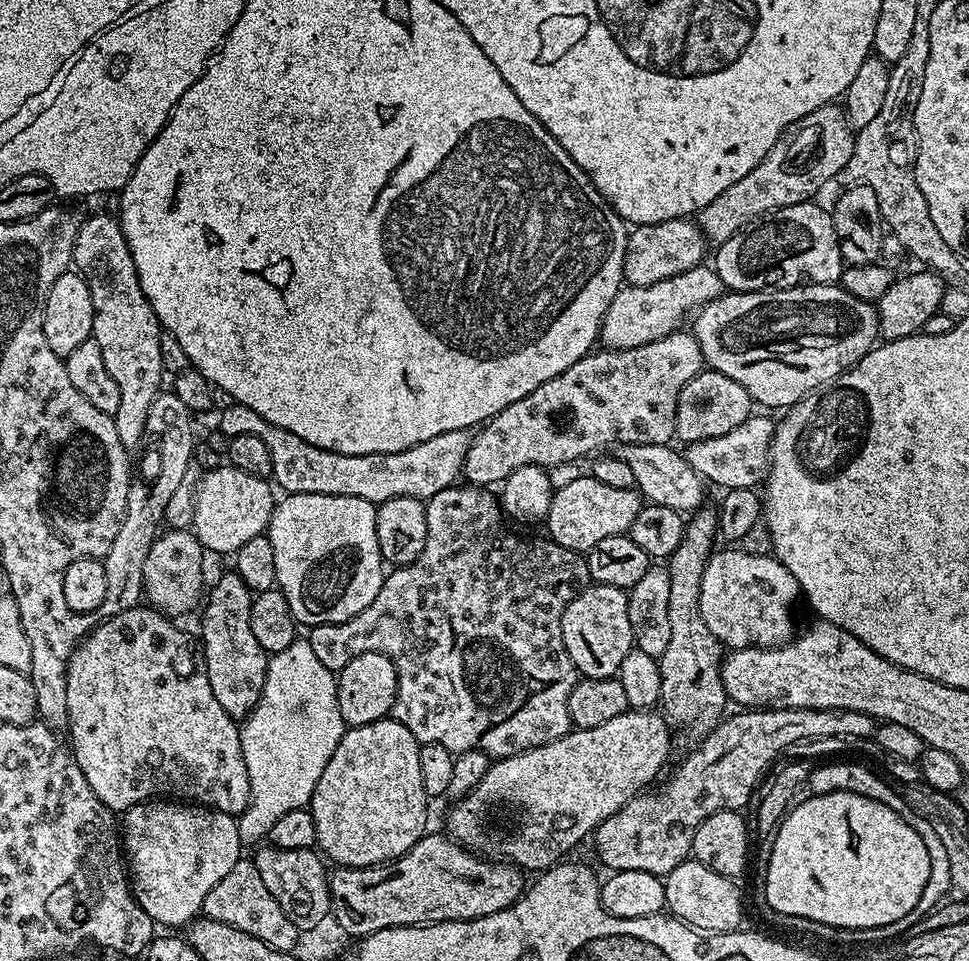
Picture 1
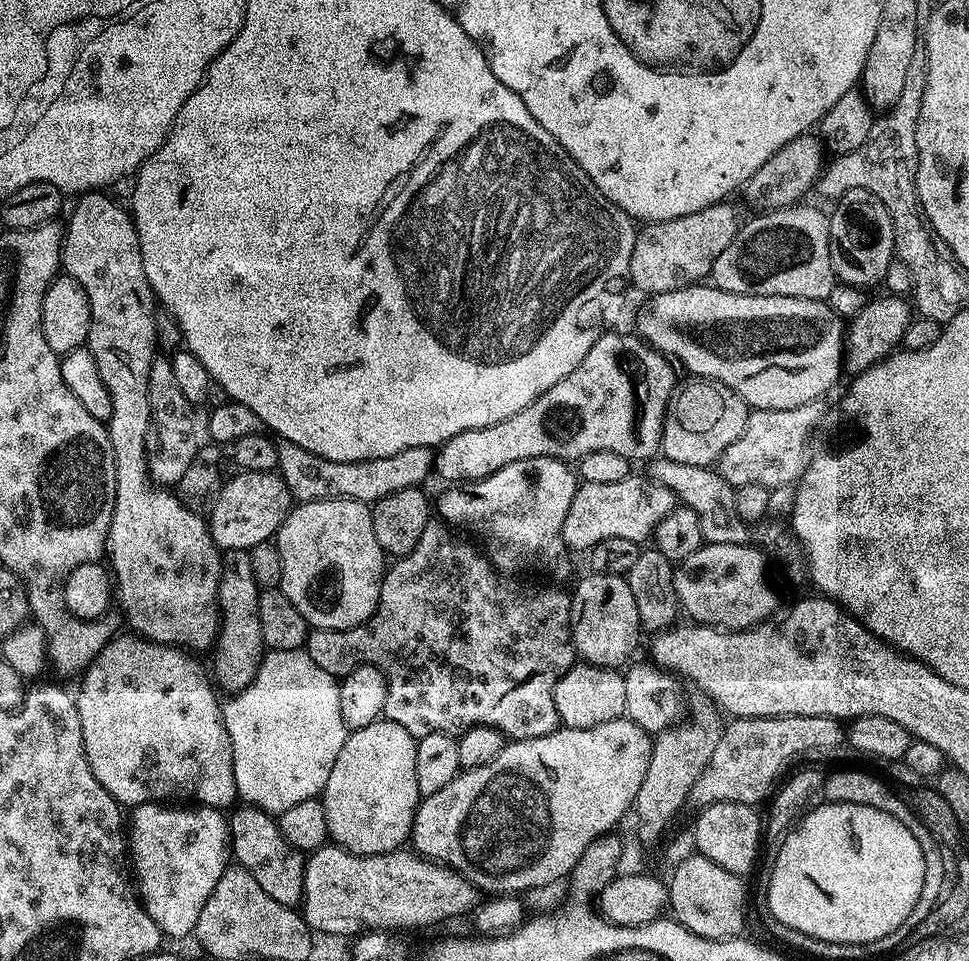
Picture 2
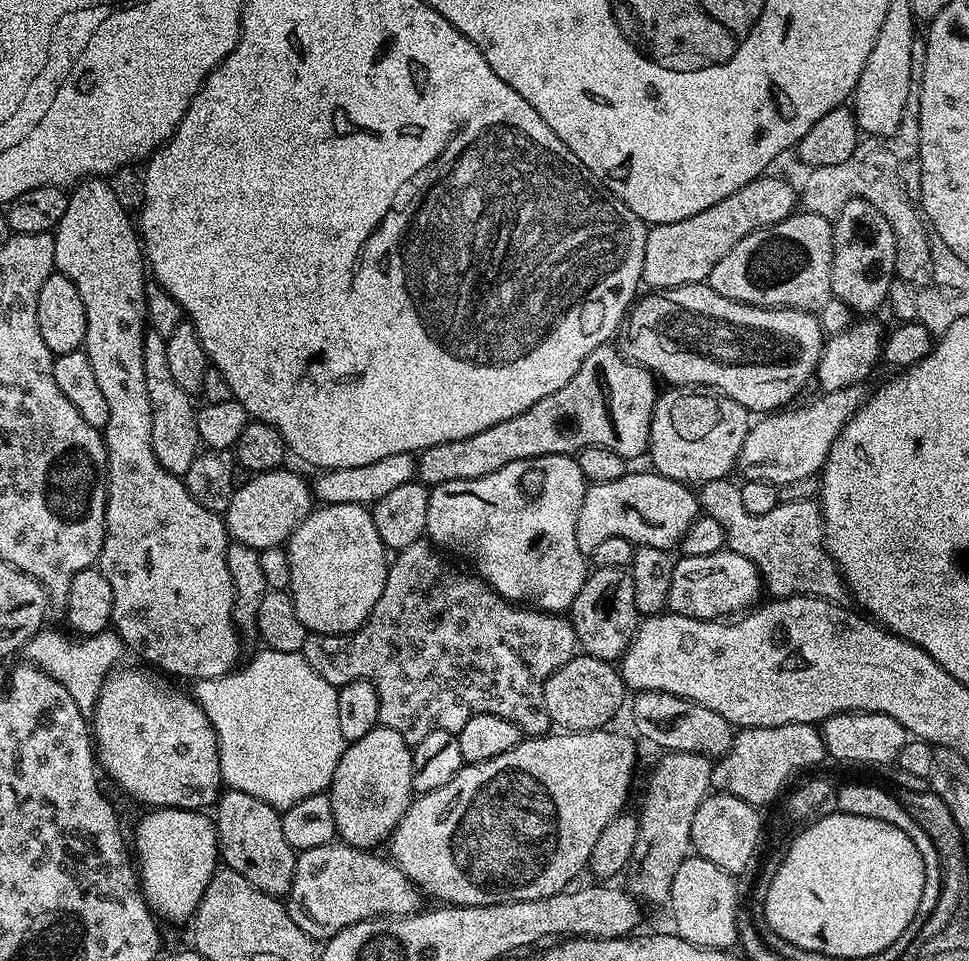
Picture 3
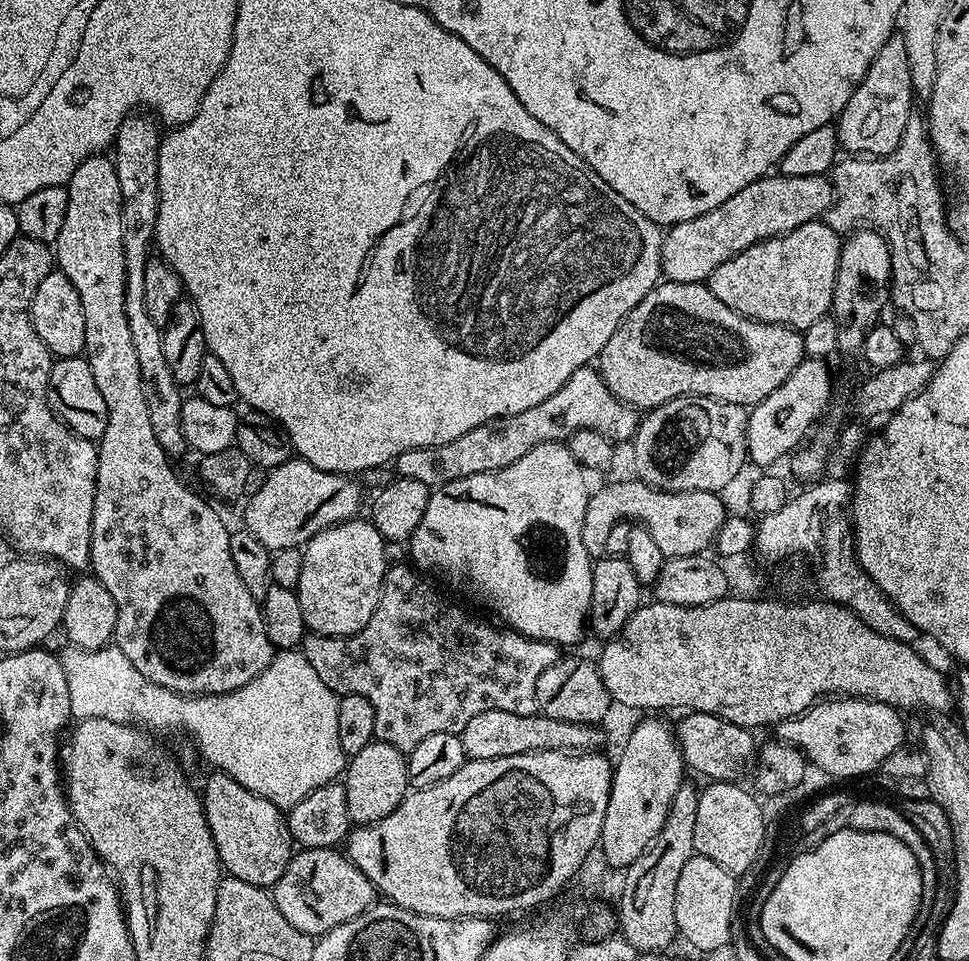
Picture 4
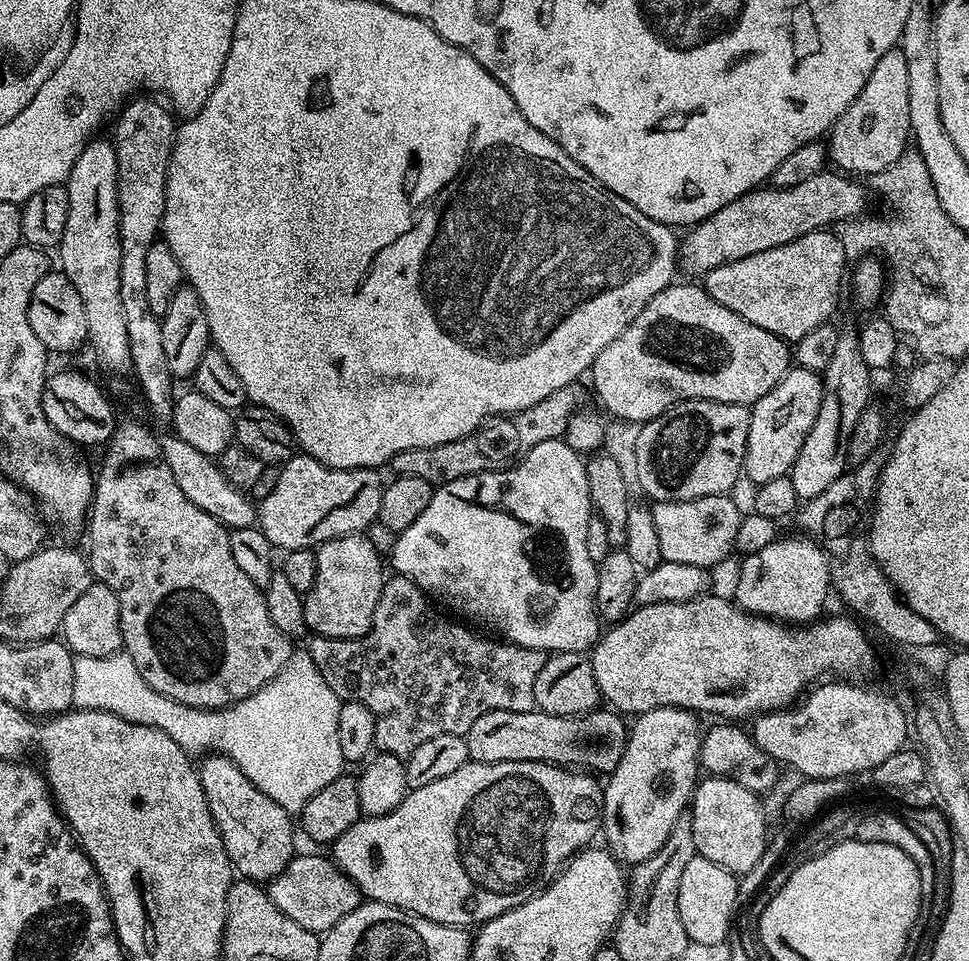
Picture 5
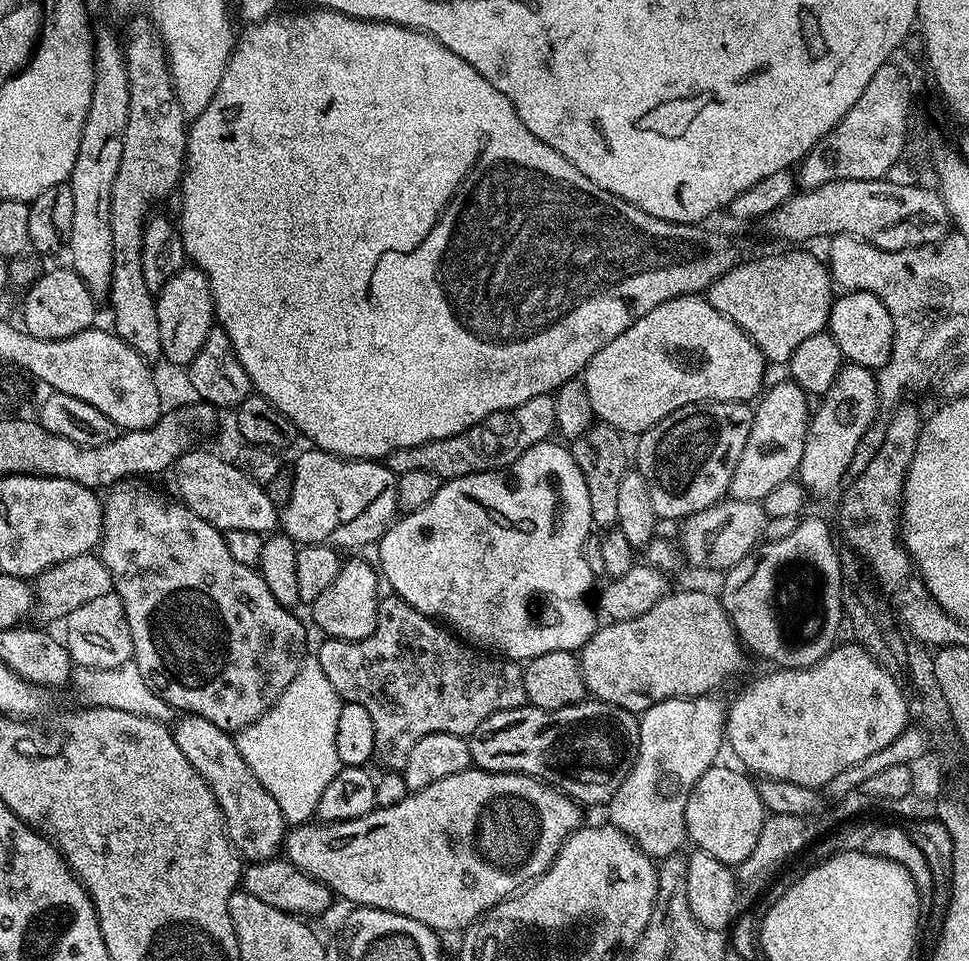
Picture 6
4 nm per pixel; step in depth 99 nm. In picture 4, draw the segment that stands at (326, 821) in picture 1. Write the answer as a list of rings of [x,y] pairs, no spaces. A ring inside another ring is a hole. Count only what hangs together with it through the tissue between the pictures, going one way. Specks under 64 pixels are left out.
[[[375,739],[347,761],[342,783],[353,825],[377,824],[382,818],[389,816],[410,791],[405,753],[392,744]]]

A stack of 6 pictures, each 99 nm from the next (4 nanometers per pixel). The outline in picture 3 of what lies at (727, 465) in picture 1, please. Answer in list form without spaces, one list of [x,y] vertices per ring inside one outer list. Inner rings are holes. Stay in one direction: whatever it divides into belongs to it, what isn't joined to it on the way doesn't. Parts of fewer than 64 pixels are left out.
[[[863,383],[846,386],[845,389],[825,392],[805,408],[791,407],[775,414],[764,414],[751,425],[746,442],[736,459],[736,468],[744,480],[761,480],[767,484],[788,484],[808,477],[815,477],[828,461],[834,438],[850,422],[870,392]],[[790,411],[790,412],[788,412]]]

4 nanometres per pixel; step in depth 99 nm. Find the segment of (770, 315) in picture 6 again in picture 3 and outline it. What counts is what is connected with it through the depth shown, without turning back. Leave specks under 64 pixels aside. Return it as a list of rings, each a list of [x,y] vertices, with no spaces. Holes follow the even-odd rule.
[[[800,210],[774,226],[754,230],[722,257],[722,262],[710,270],[706,282],[722,294],[722,298],[730,298],[734,302],[759,308],[800,308],[803,312],[816,312],[827,300],[833,299],[832,220],[818,212]]]

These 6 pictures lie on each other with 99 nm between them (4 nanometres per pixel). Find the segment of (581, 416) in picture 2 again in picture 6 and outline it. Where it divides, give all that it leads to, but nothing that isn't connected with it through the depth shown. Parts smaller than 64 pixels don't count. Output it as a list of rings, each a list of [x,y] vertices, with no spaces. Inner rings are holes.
[[[554,395],[535,396],[522,402],[522,406],[490,414],[481,424],[470,426],[465,432],[450,438],[438,438],[418,446],[394,450],[387,456],[386,463],[389,470],[397,474],[417,468],[438,474],[441,481],[457,480],[470,474],[509,468],[518,458],[522,458],[522,454],[526,454],[526,450],[530,450],[530,446],[545,443],[551,437],[548,435],[555,432]]]

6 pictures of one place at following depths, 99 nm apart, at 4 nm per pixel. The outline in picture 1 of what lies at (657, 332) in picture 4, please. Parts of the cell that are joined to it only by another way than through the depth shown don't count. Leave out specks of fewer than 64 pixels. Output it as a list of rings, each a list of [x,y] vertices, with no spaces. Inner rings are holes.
[[[800,284],[797,288],[778,288],[763,292],[734,292],[728,290],[725,291],[724,295],[719,296],[717,300],[712,300],[709,304],[699,309],[695,313],[692,322],[690,331],[695,336],[698,346],[702,350],[705,365],[711,371],[718,374],[726,374],[726,378],[734,378],[734,382],[738,382],[738,386],[742,386],[742,390],[746,390],[746,394],[750,394],[753,402],[759,407],[761,404],[764,407],[761,409],[764,410],[772,410],[768,408],[787,410],[798,403],[803,396],[813,395],[817,390],[831,385],[836,377],[840,376],[847,368],[853,368],[868,351],[876,347],[881,339],[877,305],[870,300],[854,298],[854,294],[850,294],[839,284]]]

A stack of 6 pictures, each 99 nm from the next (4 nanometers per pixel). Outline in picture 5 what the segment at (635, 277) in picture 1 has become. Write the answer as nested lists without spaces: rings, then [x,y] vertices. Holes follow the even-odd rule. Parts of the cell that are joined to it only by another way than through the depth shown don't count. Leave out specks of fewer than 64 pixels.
[[[825,170],[814,174],[807,182],[793,188],[774,188],[761,186],[751,192],[734,198],[722,210],[718,210],[701,224],[695,225],[682,240],[682,256],[689,260],[700,274],[706,274],[711,268],[722,266],[726,262],[738,262],[738,258],[750,258],[750,254],[762,254],[762,250],[774,250],[774,246],[786,246],[786,242],[794,242],[794,238],[802,238],[811,232],[831,229],[845,220],[855,220],[864,208],[864,188],[855,184],[855,179],[836,170]]]

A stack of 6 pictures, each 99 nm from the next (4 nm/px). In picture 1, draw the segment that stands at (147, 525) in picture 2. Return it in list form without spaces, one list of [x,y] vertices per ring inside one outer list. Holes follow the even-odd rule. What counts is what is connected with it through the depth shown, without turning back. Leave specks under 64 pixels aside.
[[[115,215],[92,216],[88,221],[85,219],[81,223],[74,242],[71,267],[83,280],[88,281],[90,302],[94,302],[92,339],[96,340],[98,347],[102,349],[102,359],[106,361],[106,370],[110,370],[110,378],[118,382],[118,390],[122,394],[118,414],[114,418],[118,438],[122,438],[124,448],[135,450],[140,440],[142,444],[145,439],[146,414],[150,414],[150,406],[154,398],[162,391],[160,383],[166,379],[166,373],[162,366],[162,346],[160,345],[162,329],[146,294],[142,294],[138,282],[138,270],[134,270],[134,258],[130,254],[130,246],[126,246],[122,226]],[[164,530],[157,535],[150,546],[149,556],[144,568],[143,595],[147,603],[156,611],[169,618],[184,616],[201,607],[202,597],[206,592],[204,584],[203,548],[196,537],[188,530]]]

